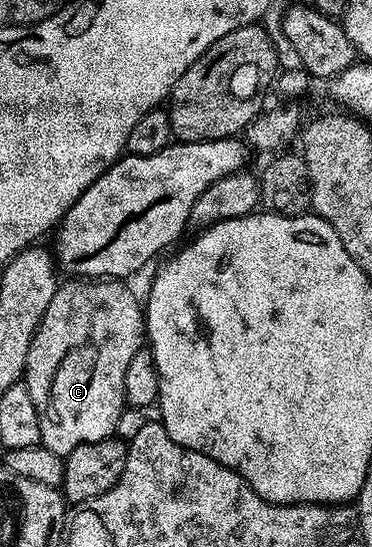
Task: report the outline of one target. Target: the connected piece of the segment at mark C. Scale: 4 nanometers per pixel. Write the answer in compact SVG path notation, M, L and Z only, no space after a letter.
M72 278L67 281L69 284L61 283L56 289L54 298L50 298L50 306L46 306L46 314L42 314L42 322L38 326L38 330L34 334L34 342L30 342L30 354L26 358L26 366L24 367L24 375L22 382L30 390L30 398L34 398L34 410L38 410L38 422L40 423L40 443L45 444L50 450L54 450L54 454L66 457L70 454L70 450L74 450L74 446L82 446L86 442L98 442L99 440L107 440L115 433L118 426L118 418L124 413L126 407L124 403L124 383L126 382L126 366L130 366L130 358L134 358L134 354L138 354L140 348L145 347L146 333L144 331L144 309L141 301L136 301L136 296L127 288L125 281L120 278Z

